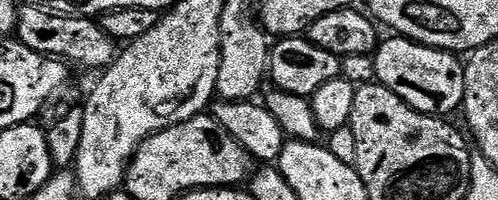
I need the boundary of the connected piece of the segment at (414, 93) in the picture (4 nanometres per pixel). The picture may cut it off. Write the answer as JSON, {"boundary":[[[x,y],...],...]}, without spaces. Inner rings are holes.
{"boundary":[[[392,35],[389,38],[389,41],[381,40],[376,46],[376,81],[394,91],[398,99],[419,113],[444,119],[449,116],[447,113],[452,113],[455,109],[457,112],[464,104],[465,62],[455,53],[421,45],[409,37]]]}

